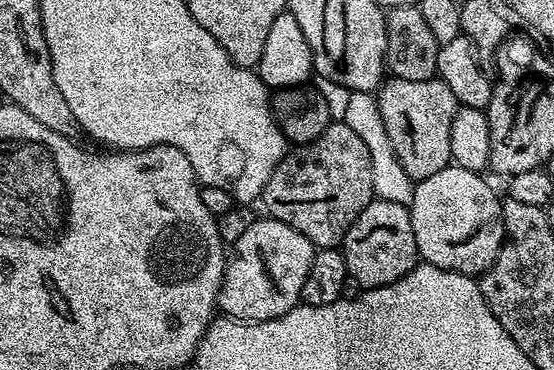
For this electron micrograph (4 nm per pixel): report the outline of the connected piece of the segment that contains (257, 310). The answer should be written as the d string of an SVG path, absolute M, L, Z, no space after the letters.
M268 216L254 217L251 228L231 243L231 257L217 297L220 313L226 318L266 322L291 312L301 302L303 280L311 272L314 253L313 242L303 232L295 232L291 224Z

